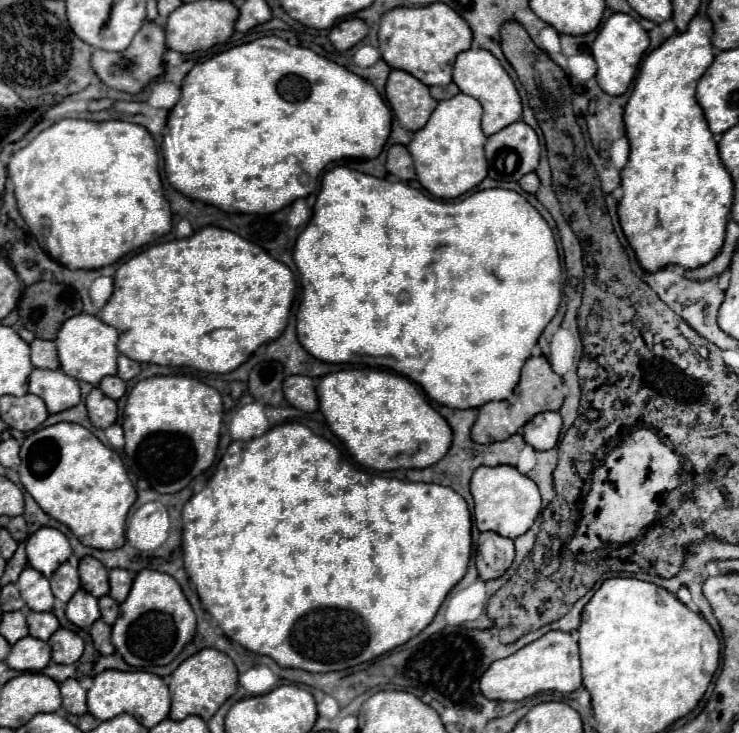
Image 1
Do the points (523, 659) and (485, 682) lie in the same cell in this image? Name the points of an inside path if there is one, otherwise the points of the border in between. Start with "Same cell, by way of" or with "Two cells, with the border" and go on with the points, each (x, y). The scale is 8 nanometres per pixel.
Same cell, by way of (501, 681)

